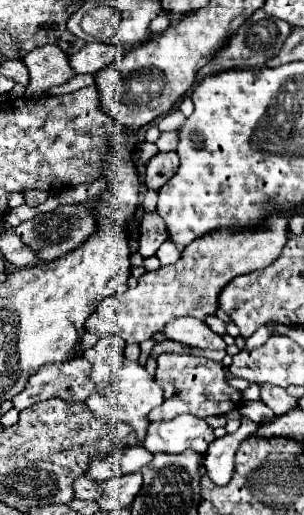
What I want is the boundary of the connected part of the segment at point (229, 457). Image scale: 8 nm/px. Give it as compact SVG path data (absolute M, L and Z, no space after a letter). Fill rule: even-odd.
M242 417L242 425L236 433L232 435L226 435L222 439L216 439L208 451L206 451L206 457L204 457L204 465L206 465L206 473L208 477L224 487L228 485L228 481L232 479L232 473L234 473L234 455L236 455L236 449L240 445L242 439L254 435L258 429L258 423L250 421L248 417Z

